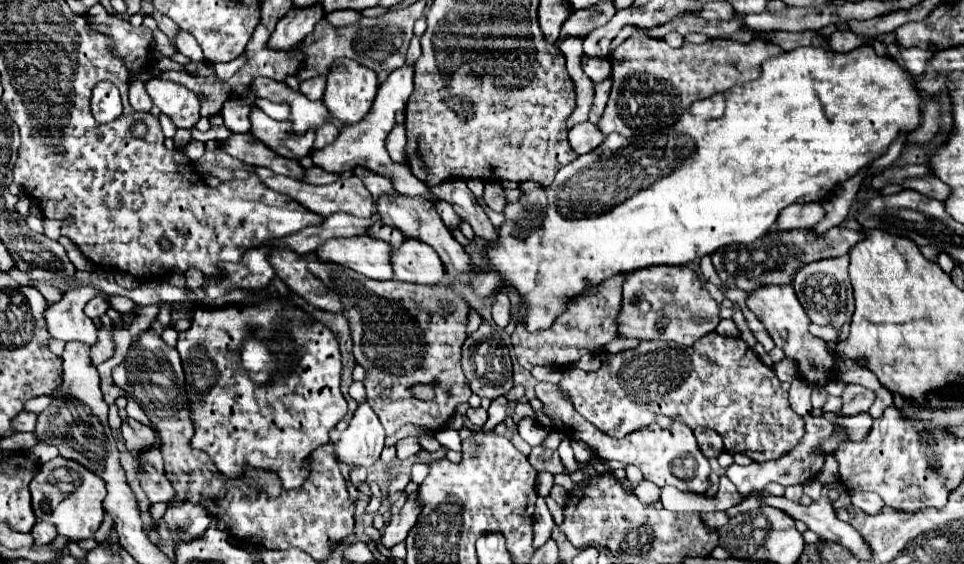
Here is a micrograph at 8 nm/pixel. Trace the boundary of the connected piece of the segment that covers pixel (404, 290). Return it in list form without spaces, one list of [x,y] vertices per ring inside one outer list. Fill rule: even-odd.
[[[276,248],[270,254],[270,262],[276,274],[284,280],[284,284],[298,296],[302,296],[308,304],[320,306],[322,310],[344,314],[350,324],[350,336],[354,344],[354,358],[366,370],[364,386],[366,386],[366,402],[378,414],[386,436],[396,434],[404,424],[414,424],[428,434],[436,434],[446,428],[446,424],[456,414],[456,406],[460,402],[468,402],[472,396],[470,384],[460,368],[460,346],[466,340],[466,316],[468,304],[454,294],[454,290],[438,284],[438,286],[420,286],[400,280],[372,280],[350,268],[344,268],[334,262],[322,262],[316,254],[298,256],[290,248]],[[416,382],[438,382],[436,396],[430,402],[422,402],[410,396],[408,388]]]

